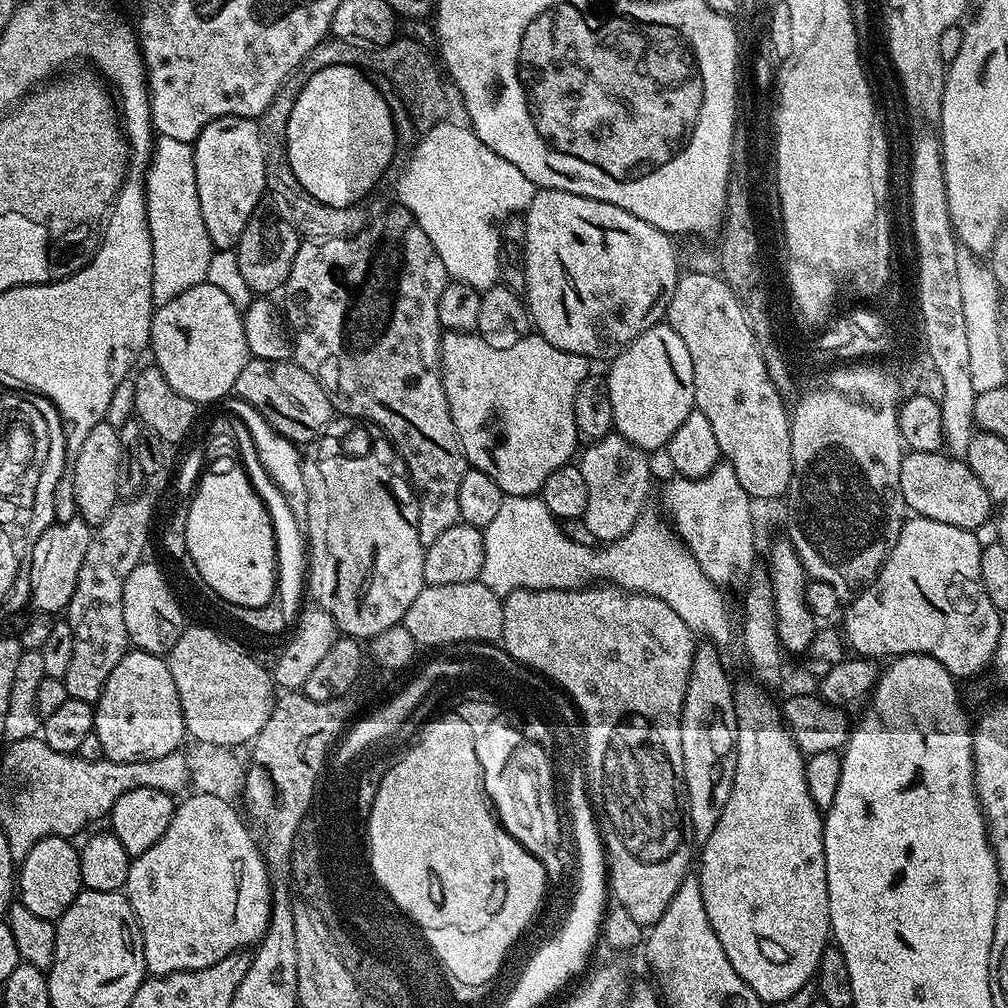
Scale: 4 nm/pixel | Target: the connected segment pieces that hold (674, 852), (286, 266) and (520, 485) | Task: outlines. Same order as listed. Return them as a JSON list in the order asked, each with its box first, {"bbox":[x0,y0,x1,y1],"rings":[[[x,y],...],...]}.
[{"bbox":[502,586,698,926],"rings":[[[585,586],[574,589],[518,589],[509,596],[503,597],[504,632],[502,647],[520,665],[525,665],[533,672],[547,678],[557,689],[566,693],[572,702],[579,719],[582,721],[585,738],[585,752],[589,762],[587,772],[587,793],[595,809],[595,817],[599,823],[600,834],[607,853],[607,883],[611,895],[616,895],[615,903],[626,909],[634,917],[634,922],[641,926],[651,926],[666,914],[666,906],[670,906],[670,898],[678,894],[678,886],[690,874],[694,864],[694,841],[690,814],[688,813],[688,791],[684,781],[682,766],[682,706],[686,698],[686,688],[690,678],[690,666],[694,662],[694,654],[698,643],[697,637],[682,622],[674,610],[656,597],[646,596],[638,592],[625,591],[615,586]]]},{"bbox":[234,198,302,294],"rings":[[[265,198],[254,206],[254,214],[250,214],[250,222],[246,222],[246,230],[242,230],[242,238],[234,249],[234,265],[242,272],[246,286],[254,294],[279,293],[290,274],[290,266],[294,262],[294,254],[300,248],[302,240],[290,224],[286,222],[279,206],[271,199]]]},{"bbox":[440,331,590,497],"rings":[[[445,331],[440,338],[440,377],[444,379],[450,418],[469,465],[490,474],[505,496],[535,497],[546,478],[577,455],[574,394],[590,374],[588,367],[587,356],[558,350],[539,334],[524,336],[509,348],[495,348],[475,331]]]}]

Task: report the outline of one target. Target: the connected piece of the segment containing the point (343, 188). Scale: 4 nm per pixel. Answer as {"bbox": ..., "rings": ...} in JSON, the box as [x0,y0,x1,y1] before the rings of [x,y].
{"bbox":[286,64,398,207],"rings":[[[348,64],[318,70],[306,86],[302,87],[302,92],[294,103],[294,110],[291,111],[289,125],[286,126],[289,164],[306,193],[318,198],[326,206],[338,207],[357,204],[367,197],[398,152],[392,112],[393,105],[382,98],[382,94],[361,69]]]}

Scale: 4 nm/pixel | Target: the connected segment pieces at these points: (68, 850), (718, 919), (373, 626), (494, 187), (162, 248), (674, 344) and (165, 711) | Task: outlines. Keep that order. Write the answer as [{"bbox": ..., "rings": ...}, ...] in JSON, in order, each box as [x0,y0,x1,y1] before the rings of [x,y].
[{"bbox":[18,836,82,921],"rings":[[[51,836],[34,842],[30,854],[18,864],[18,900],[38,918],[57,921],[82,890],[80,882],[80,853],[71,839]]]},{"bbox":[698,683,830,1006],"rings":[[[759,683],[744,684],[735,689],[736,697],[736,769],[734,786],[722,818],[710,838],[698,852],[698,875],[706,918],[738,970],[738,978],[758,994],[765,1005],[775,1006],[809,987],[815,977],[825,948],[830,944],[830,906],[826,882],[824,853],[824,816],[810,798],[806,786],[805,755],[792,741],[782,723],[782,712]]]},{"bbox":[302,416,426,638],"rings":[[[353,416],[333,418],[324,427],[323,432],[303,449],[302,459],[308,495],[313,501],[320,500],[325,514],[328,515],[324,520],[324,565],[320,568],[320,581],[316,584],[317,597],[315,596],[315,599],[320,607],[327,610],[330,618],[334,618],[337,629],[343,635],[371,638],[382,634],[382,630],[390,630],[394,625],[403,621],[406,610],[410,609],[414,598],[418,597],[419,592],[426,587],[424,582],[424,549],[426,546],[418,538],[418,502],[416,493],[412,491],[404,462],[393,448],[391,440],[384,435],[384,431],[378,425],[371,424],[368,420],[355,420]]]},{"bbox":[394,123,538,290],"rings":[[[452,123],[434,126],[419,137],[394,192],[400,195],[399,207],[414,214],[416,224],[430,238],[430,246],[438,250],[449,277],[487,290],[500,276],[501,227],[508,217],[527,210],[538,188],[518,166],[483,144],[471,127]]]},{"bbox":[143,135,214,306],"rings":[[[157,135],[154,140],[151,160],[147,165],[146,175],[143,177],[148,225],[150,226],[150,242],[154,246],[152,302],[156,306],[178,298],[178,294],[186,294],[186,290],[205,283],[209,279],[208,267],[212,264],[214,249],[210,242],[210,234],[206,234],[206,222],[202,222],[192,150],[192,144],[177,142],[174,138]]]},{"bbox":[606,322,696,454],"rings":[[[666,322],[655,324],[646,330],[634,342],[626,345],[621,352],[607,365],[606,379],[610,406],[612,407],[612,426],[615,435],[626,438],[634,446],[638,446],[649,454],[655,453],[655,448],[663,449],[668,439],[686,422],[686,414],[696,407],[694,398],[694,366],[690,362],[690,350],[686,350],[686,342],[678,338],[671,326]]]},{"bbox":[94,650,186,762],"rings":[[[130,650],[114,666],[110,678],[106,678],[106,686],[102,690],[100,700],[95,704],[96,722],[94,731],[98,734],[98,742],[102,742],[104,759],[114,762],[150,762],[150,758],[166,758],[166,754],[177,751],[180,743],[186,740],[182,702],[178,698],[178,686],[174,686],[174,674],[170,674],[170,666],[164,656],[156,656],[153,652]]]}]

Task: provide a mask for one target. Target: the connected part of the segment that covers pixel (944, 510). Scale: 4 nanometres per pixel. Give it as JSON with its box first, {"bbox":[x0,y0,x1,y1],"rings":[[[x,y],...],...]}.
{"bbox":[900,451,994,530],"rings":[[[905,451],[900,471],[900,496],[912,512],[920,509],[920,516],[969,530],[980,530],[988,515],[990,520],[994,512],[994,502],[978,478],[974,478],[974,470],[970,470],[963,459],[943,451]]]}

